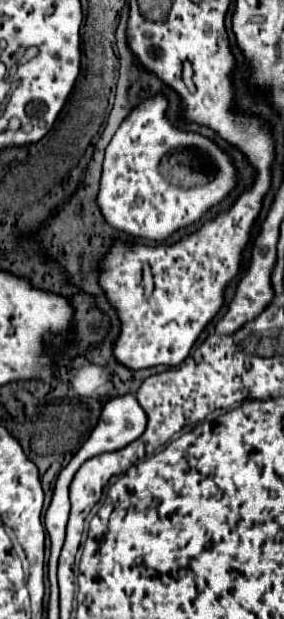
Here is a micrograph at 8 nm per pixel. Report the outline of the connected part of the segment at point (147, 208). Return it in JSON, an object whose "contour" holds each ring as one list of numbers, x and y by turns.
{"contour":[[158,95,142,101,110,141,98,205,114,229,132,237,164,241,218,205,234,183,236,171,230,157,210,139,172,125,166,119,166,99]]}

